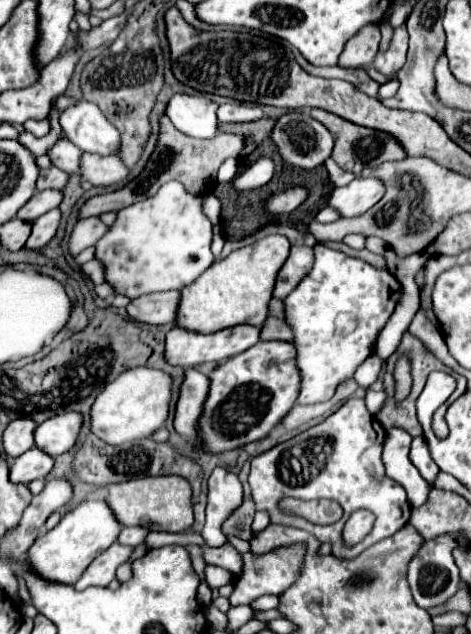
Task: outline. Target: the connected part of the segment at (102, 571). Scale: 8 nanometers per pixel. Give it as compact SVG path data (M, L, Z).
M114 543L110 549L106 549L102 555L98 555L92 565L84 571L84 575L76 581L76 589L86 589L90 585L102 585L106 587L112 579L114 579L114 573L120 565L128 563L130 559L130 553L134 551L134 547L130 545L118 545Z

